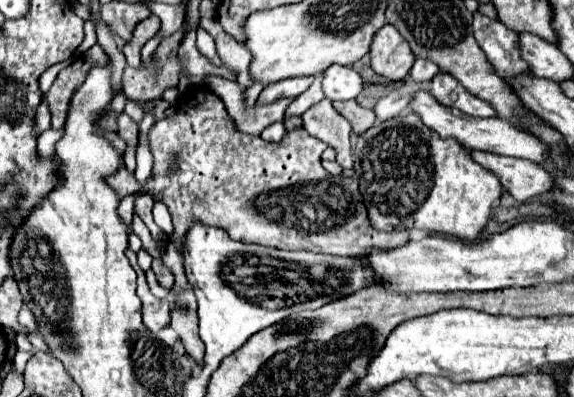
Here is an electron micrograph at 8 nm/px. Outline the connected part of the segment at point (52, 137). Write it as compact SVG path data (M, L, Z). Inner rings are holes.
M45 131L37 137L37 153L45 159L53 155L53 145L61 139L61 131Z

